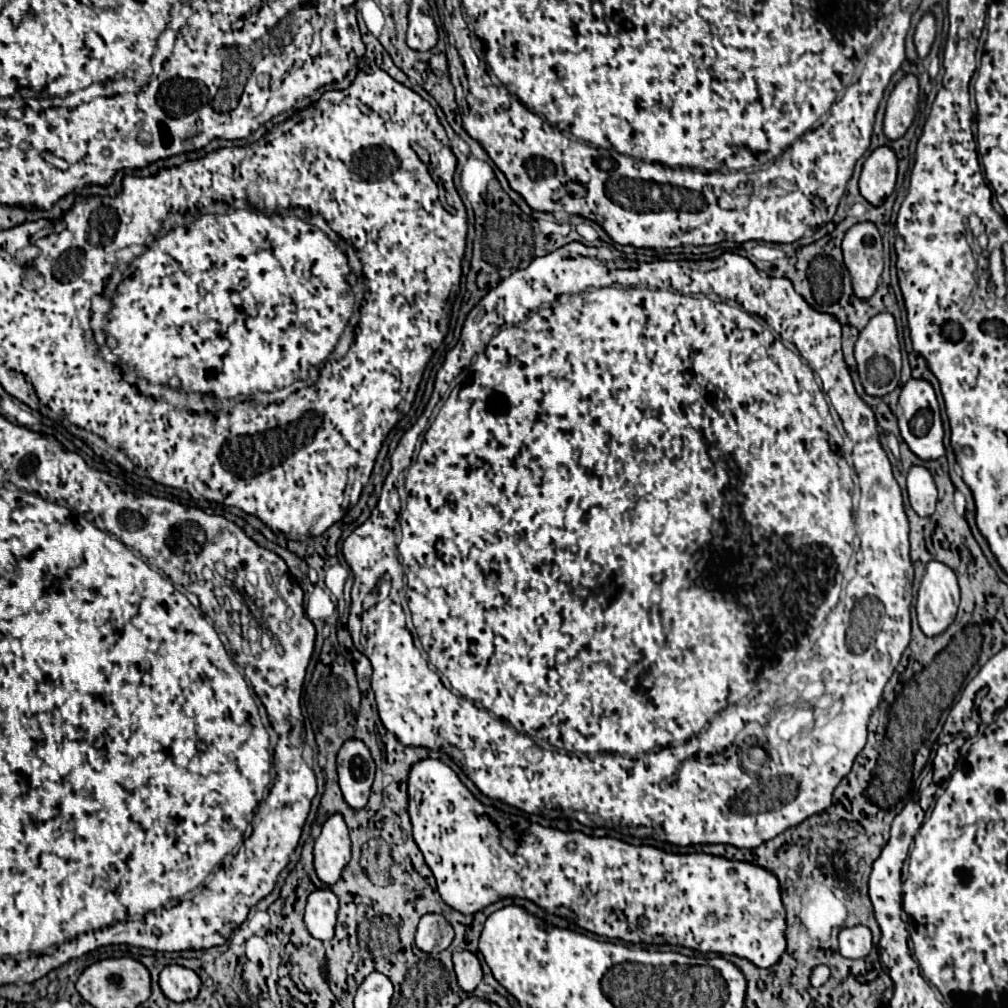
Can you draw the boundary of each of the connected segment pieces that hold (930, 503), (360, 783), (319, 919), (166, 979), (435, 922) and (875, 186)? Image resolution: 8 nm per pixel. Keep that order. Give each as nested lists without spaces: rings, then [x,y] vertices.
[[[911,466],[907,472],[907,492],[913,510],[919,516],[931,516],[937,504],[937,488],[925,466]]]
[[[357,738],[345,740],[337,754],[337,772],[347,804],[355,810],[361,810],[369,800],[375,776],[375,762],[369,754],[369,748]]]
[[[329,888],[313,890],[307,898],[305,906],[305,926],[313,938],[331,940],[335,936],[335,922],[337,922],[339,902],[337,896]]]
[[[171,964],[165,966],[163,972],[159,974],[159,986],[169,1000],[185,1002],[197,996],[201,988],[201,980],[193,970],[179,964]]]
[[[425,914],[419,920],[415,944],[419,950],[437,954],[445,950],[453,940],[453,928],[441,914]]]
[[[889,146],[875,148],[865,164],[859,178],[859,190],[867,202],[879,206],[895,188],[897,178],[897,156]]]

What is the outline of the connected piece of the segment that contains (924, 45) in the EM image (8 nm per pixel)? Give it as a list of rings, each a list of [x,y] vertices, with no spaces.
[[[925,12],[921,22],[917,24],[917,30],[915,30],[915,48],[919,52],[921,58],[925,58],[931,50],[931,44],[935,40],[935,16],[933,12]]]

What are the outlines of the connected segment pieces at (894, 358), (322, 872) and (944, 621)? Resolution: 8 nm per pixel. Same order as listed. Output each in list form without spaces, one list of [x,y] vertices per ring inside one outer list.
[[[879,312],[875,314],[869,324],[861,330],[855,342],[855,360],[861,384],[865,386],[867,394],[871,396],[885,396],[899,384],[899,370],[901,370],[901,348],[897,338],[897,324],[893,314]]]
[[[333,814],[321,826],[321,834],[315,840],[315,870],[321,882],[327,886],[335,884],[341,870],[351,860],[351,840],[349,830],[341,814]]]
[[[937,560],[927,562],[917,592],[917,618],[927,636],[937,636],[955,620],[959,606],[959,584],[955,572]]]

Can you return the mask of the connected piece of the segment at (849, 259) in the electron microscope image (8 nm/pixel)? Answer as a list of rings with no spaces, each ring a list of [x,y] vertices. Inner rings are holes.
[[[873,222],[851,226],[843,238],[845,266],[853,278],[853,290],[859,298],[869,298],[877,290],[883,270],[883,242]]]

